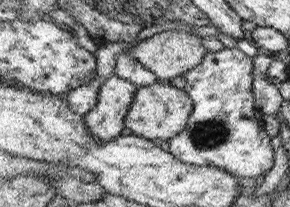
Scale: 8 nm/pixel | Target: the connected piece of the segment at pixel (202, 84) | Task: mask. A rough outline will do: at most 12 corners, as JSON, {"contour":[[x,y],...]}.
{"contour":[[208,52],[186,73],[196,106],[169,151],[257,179],[273,167],[253,61]]}

